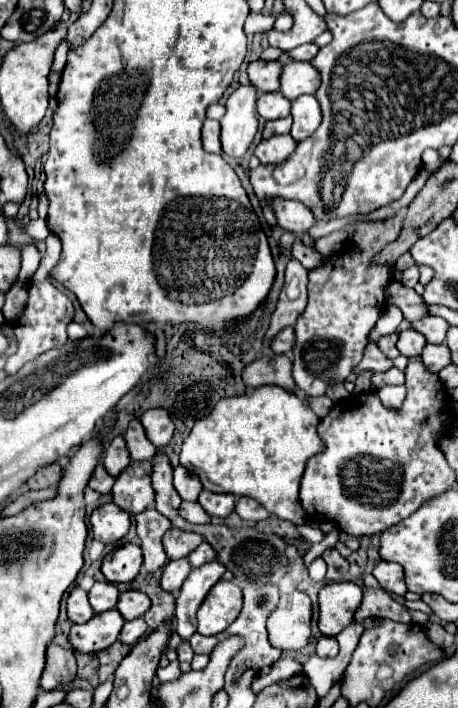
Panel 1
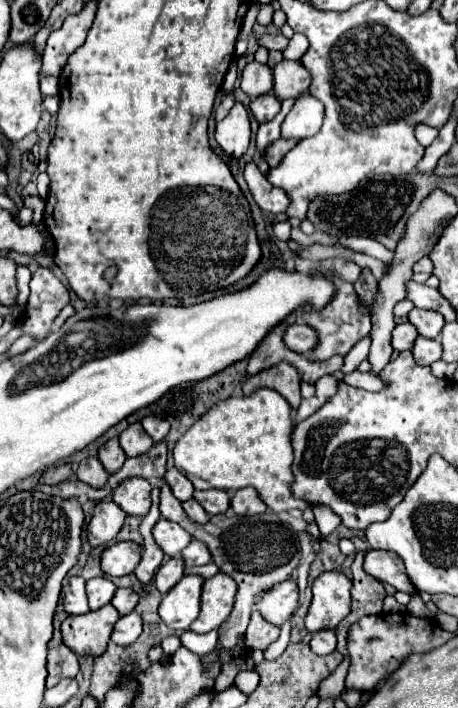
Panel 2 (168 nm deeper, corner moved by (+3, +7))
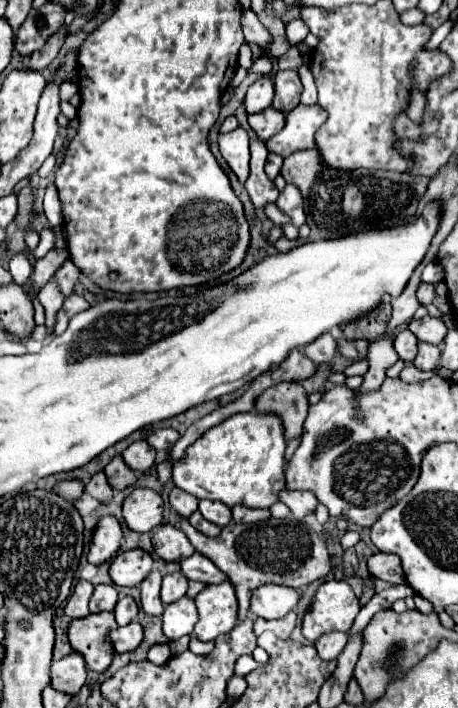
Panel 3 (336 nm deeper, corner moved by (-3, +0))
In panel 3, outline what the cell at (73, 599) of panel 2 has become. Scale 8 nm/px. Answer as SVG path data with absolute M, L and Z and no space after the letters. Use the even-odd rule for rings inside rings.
M78 580L78 584L74 586L72 594L66 600L66 606L64 606L66 616L70 616L70 618L84 618L84 616L88 616L90 614L88 600L92 596L92 590L94 590L94 586L90 582Z

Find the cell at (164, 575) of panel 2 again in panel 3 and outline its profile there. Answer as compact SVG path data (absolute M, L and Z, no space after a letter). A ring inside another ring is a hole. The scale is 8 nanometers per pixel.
M174 572L162 578L162 590L160 590L160 598L164 604L172 604L178 598L182 598L186 594L188 588L188 580L182 572Z

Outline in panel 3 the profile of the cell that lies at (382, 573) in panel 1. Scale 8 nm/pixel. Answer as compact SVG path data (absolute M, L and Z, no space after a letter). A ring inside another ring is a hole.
M384 552L372 554L368 558L368 572L374 578L380 578L390 584L406 584L406 576L400 566L400 558L396 554L384 554Z

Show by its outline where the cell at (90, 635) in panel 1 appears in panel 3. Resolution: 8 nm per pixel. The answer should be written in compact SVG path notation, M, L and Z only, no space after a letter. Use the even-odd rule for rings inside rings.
M112 612L90 614L86 618L72 620L68 626L68 638L72 650L84 656L88 670L104 672L112 658L114 648L110 642L110 632L116 630L118 624Z

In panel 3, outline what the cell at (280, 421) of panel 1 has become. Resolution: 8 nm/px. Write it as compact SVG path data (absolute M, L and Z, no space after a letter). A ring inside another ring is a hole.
M240 412L218 426L206 430L192 446L186 448L182 460L178 460L172 468L172 480L178 488L196 494L196 498L220 500L230 508L236 504L244 504L248 508L270 508L280 498L278 494L286 488L286 440L282 430L282 420L276 414L258 414L258 412Z

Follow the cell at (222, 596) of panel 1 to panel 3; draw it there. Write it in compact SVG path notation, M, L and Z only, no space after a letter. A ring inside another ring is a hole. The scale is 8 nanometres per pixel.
M226 580L216 586L206 586L196 596L196 606L200 620L194 626L194 634L200 640L214 640L220 634L230 632L236 626L236 592L234 586Z

